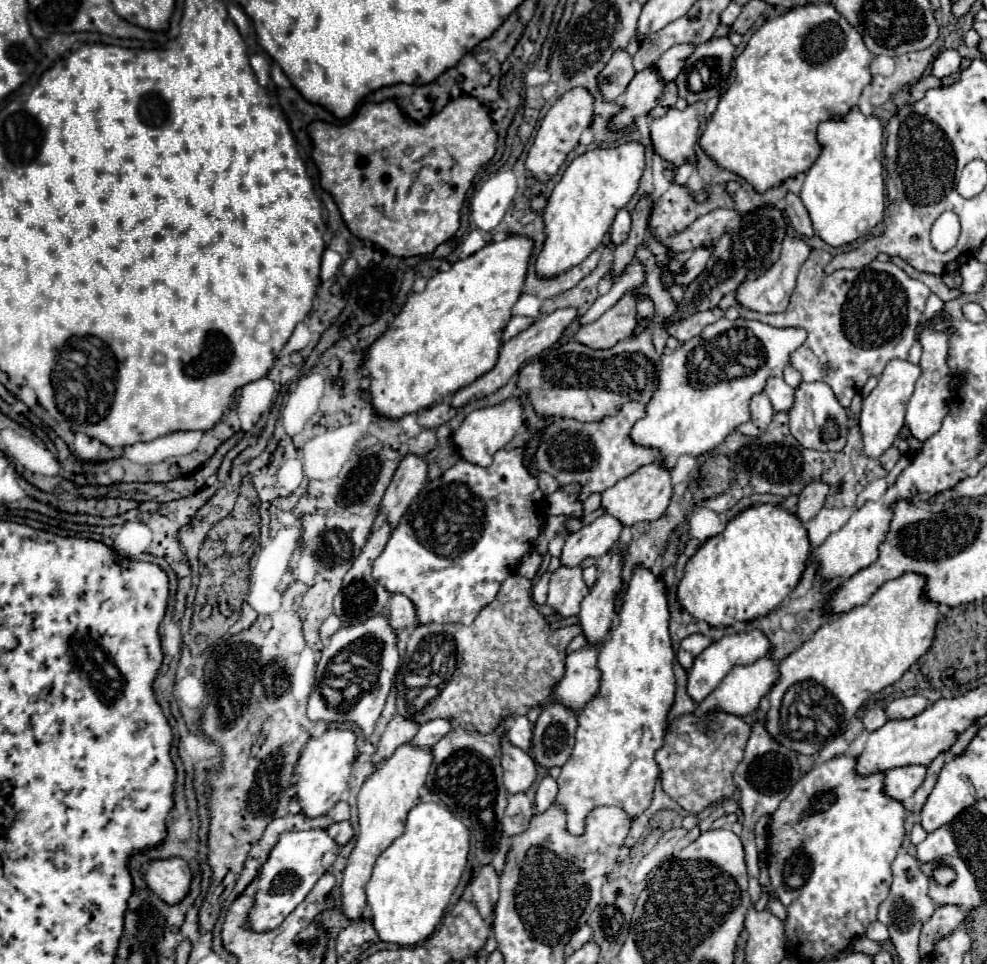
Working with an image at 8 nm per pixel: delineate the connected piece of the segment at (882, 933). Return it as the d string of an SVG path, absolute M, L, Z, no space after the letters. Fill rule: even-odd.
M874 922L870 924L870 928L866 930L866 936L874 942L880 942L880 944L886 944L888 942L888 928L882 924L882 922Z

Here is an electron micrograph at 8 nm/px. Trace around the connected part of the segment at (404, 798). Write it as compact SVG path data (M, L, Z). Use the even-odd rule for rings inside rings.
M412 742L402 744L392 758L388 758L372 776L364 782L358 794L358 834L354 850L348 858L344 880L342 880L342 908L350 920L362 916L366 908L366 884L372 876L372 868L376 858L404 832L406 816L410 808L420 802L420 790L426 786L426 776L430 764L434 762L434 754L430 748L418 748Z

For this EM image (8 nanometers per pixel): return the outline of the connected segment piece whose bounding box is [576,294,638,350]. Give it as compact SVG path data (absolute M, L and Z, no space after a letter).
M626 294L616 306L604 312L596 322L582 326L576 334L576 340L588 348L600 350L600 348L610 348L618 344L620 340L630 338L638 322L636 300L638 300L638 294L636 296Z

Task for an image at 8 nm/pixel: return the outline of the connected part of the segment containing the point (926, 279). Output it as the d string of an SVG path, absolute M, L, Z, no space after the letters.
M894 258L894 262L898 264L898 266L902 266L904 268L904 272L910 276L910 278L916 278L916 280L920 280L920 282L924 282L940 300L944 300L944 302L948 302L948 300L954 300L954 298L958 298L960 296L960 292L958 290L950 290L944 282L942 282L942 278L940 276L934 276L934 274L926 274L926 272L918 272L918 270L914 270L910 264L906 264L906 262L902 262L902 260L898 260L898 258Z

